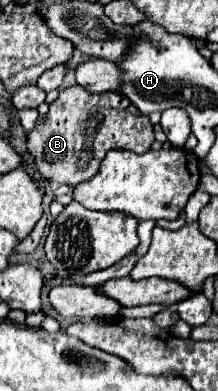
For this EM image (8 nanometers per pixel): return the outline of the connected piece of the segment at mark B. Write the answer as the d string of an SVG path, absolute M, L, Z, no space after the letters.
M74 85L60 91L58 101L50 105L48 115L38 119L34 131L28 135L28 151L32 153L36 171L42 177L76 187L98 173L98 167L110 149L146 153L152 141L154 133L148 117L116 107L104 107L100 103L100 95Z

